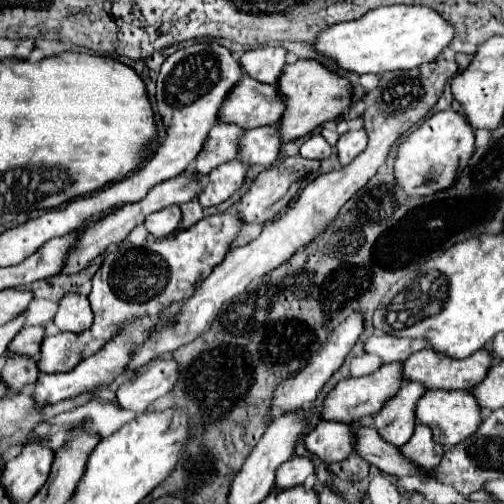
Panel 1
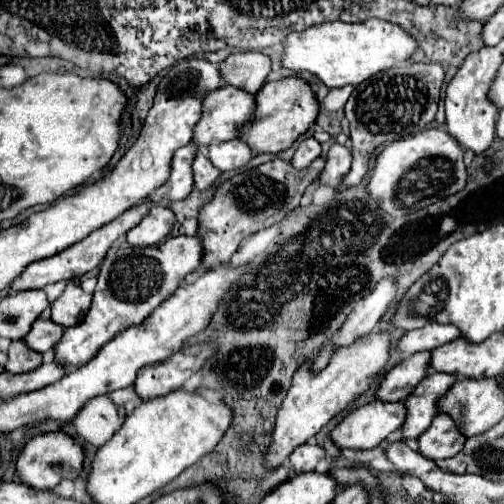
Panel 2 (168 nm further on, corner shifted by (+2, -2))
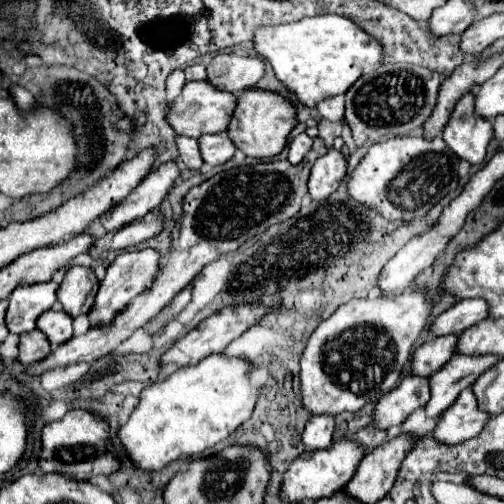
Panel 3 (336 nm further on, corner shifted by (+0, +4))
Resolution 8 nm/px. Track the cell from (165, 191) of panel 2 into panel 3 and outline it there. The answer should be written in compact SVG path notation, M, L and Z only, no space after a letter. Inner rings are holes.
M174 162L162 164L156 172L148 174L142 180L142 184L130 192L130 196L126 196L120 204L116 204L116 208L112 208L112 212L104 212L104 216L100 216L102 226L108 232L118 230L124 224L158 208L178 176L180 176L180 170Z

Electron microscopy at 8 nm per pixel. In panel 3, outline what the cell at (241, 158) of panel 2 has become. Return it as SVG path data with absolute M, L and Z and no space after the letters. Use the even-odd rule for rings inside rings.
M226 132L204 134L198 138L198 146L200 146L202 160L210 166L218 166L218 164L228 162L232 158L232 154L236 152L236 146L226 136Z

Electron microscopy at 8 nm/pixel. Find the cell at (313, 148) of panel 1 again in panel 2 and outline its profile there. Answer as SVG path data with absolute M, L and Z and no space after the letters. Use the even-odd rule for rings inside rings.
M306 138L306 140L302 140L300 144L298 144L298 150L296 150L296 154L292 156L292 164L294 164L294 168L306 168L312 160L316 160L318 156L320 156L320 152L322 152L322 148L320 148L320 144L316 142L316 138Z

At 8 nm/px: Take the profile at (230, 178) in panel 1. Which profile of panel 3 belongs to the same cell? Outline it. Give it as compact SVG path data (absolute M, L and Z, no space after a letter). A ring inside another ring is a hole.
M176 136L176 146L178 146L178 158L186 168L198 170L204 162L200 158L200 150L198 150L198 142L196 138L188 138L188 136Z

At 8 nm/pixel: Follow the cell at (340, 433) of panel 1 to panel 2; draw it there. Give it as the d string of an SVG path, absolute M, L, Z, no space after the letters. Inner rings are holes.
M368 402L346 414L330 432L330 438L340 450L374 448L402 426L404 416L402 402Z

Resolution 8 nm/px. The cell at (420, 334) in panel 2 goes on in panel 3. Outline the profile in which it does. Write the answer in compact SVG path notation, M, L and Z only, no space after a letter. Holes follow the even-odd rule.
M466 298L454 304L450 310L440 314L432 324L432 330L438 336L462 334L466 328L488 318L488 304L484 298Z

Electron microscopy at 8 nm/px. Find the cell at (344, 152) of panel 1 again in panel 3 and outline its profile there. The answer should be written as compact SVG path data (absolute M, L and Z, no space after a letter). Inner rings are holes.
M330 148L326 156L320 156L314 166L308 180L308 194L312 200L326 200L336 188L340 186L342 178L346 174L346 160L342 152Z

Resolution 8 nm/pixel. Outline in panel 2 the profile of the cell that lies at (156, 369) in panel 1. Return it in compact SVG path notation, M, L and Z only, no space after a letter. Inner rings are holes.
M198 344L192 348L182 348L180 352L172 354L170 358L156 362L152 366L144 366L136 378L136 394L142 400L166 396L178 390L200 366L210 358L214 346L212 344Z

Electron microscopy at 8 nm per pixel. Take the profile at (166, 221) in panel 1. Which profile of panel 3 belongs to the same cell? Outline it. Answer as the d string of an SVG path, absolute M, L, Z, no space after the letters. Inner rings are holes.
M148 212L146 216L126 224L120 230L106 232L104 236L96 238L96 244L88 254L92 258L98 258L100 252L112 252L112 250L128 250L152 236L162 232L162 214L160 212Z

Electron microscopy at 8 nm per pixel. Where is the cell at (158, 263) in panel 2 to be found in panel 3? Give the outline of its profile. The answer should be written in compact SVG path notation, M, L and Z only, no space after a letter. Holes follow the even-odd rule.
M140 250L140 252L124 252L120 256L116 256L116 260L110 264L106 278L100 282L100 290L96 294L96 302L92 312L88 314L90 322L96 324L108 324L120 310L124 310L124 306L128 306L128 302L140 294L142 290L152 286L154 276L160 270L160 262L162 256L156 250Z

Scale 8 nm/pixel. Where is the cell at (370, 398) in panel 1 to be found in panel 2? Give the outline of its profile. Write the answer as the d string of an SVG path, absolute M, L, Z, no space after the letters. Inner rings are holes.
M420 352L420 354L404 358L400 364L396 364L392 370L384 374L374 394L374 400L400 402L408 398L408 394L424 378L428 362L430 362L430 352Z

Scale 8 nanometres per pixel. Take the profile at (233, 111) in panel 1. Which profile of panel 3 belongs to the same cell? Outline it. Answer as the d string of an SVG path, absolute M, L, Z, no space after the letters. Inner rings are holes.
M186 82L180 96L174 100L166 112L166 122L174 128L176 134L200 138L202 134L218 134L228 128L232 112L236 108L236 98L230 92L220 92L214 86L204 82Z

